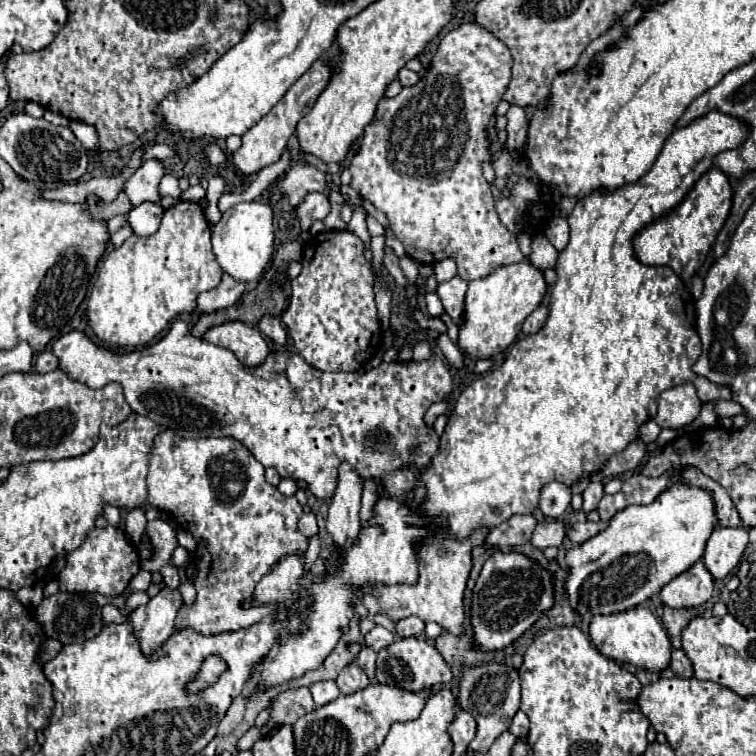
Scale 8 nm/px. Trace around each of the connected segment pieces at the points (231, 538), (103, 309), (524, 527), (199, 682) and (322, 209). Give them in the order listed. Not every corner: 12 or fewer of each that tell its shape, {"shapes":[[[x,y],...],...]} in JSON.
{"shapes":[[[156,437],[148,503],[194,537],[202,635],[276,613],[302,507],[232,437]],[[178,201],[154,235],[104,259],[88,297],[98,339],[136,349],[222,267],[204,209]],[[512,515],[488,533],[496,549],[530,541],[538,519]],[[216,655],[208,657],[188,691],[216,683],[226,663]],[[308,193],[296,207],[304,231],[330,213],[324,193]]]}

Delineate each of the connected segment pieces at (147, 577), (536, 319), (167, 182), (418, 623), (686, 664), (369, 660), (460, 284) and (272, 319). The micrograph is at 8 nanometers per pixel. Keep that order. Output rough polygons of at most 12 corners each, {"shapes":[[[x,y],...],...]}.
{"shapes":[[[140,569],[140,573],[130,581],[124,595],[136,591],[146,591],[152,575]],[[548,305],[536,307],[526,317],[522,333],[536,333],[548,319]],[[164,175],[158,193],[180,199],[182,189],[174,175]],[[414,615],[396,623],[402,637],[420,637],[424,621]],[[682,649],[672,651],[670,669],[676,677],[690,679],[692,665]],[[362,645],[358,653],[358,665],[374,679],[376,651]],[[454,277],[438,285],[438,297],[460,327],[468,283]],[[264,315],[260,331],[276,345],[286,343],[286,329],[276,315]]]}

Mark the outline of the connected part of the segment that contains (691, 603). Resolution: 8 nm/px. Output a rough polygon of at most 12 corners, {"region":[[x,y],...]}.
{"region":[[698,561],[664,585],[662,603],[698,607],[710,599],[714,577]]}

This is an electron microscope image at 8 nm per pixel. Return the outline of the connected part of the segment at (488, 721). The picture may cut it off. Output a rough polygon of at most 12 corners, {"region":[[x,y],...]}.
{"region":[[468,669],[458,705],[478,723],[466,753],[486,753],[520,709],[516,669]]}

